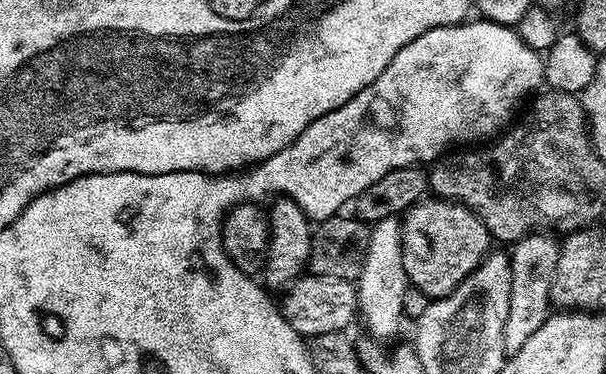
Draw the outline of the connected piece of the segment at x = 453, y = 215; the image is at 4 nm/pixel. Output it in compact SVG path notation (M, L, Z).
M423 198L413 204L401 217L402 226L402 257L407 281L426 298L446 296L478 264L492 248L490 231L484 226L479 216L449 198Z

